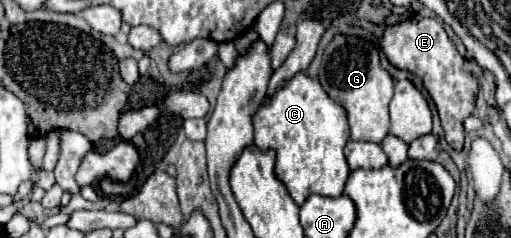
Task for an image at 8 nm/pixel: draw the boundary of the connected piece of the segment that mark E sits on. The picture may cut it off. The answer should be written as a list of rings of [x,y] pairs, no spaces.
[[[422,18],[416,22],[404,20],[400,24],[388,26],[384,30],[380,44],[382,44],[382,52],[388,56],[388,60],[396,68],[406,68],[408,72],[422,78],[426,90],[430,92],[430,96],[438,108],[440,122],[442,122],[442,128],[446,134],[446,142],[454,150],[462,150],[462,146],[464,146],[462,122],[474,110],[478,80],[462,68],[464,58],[458,54],[456,46],[444,32],[444,26],[436,18]]]

